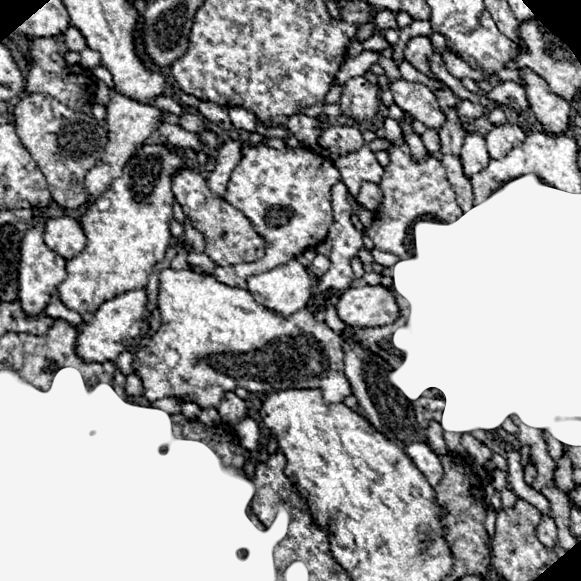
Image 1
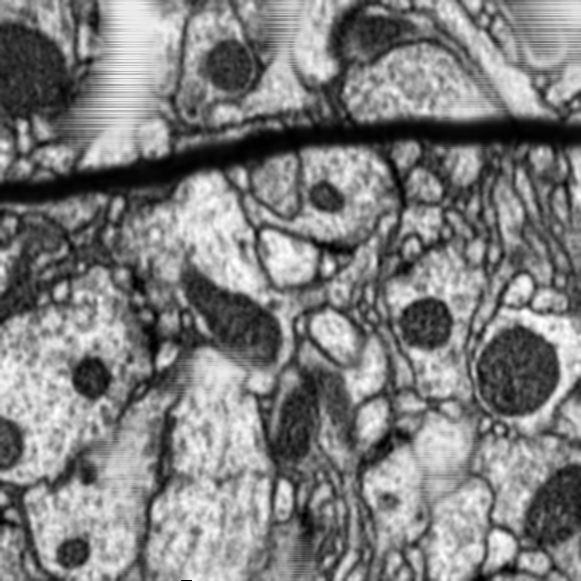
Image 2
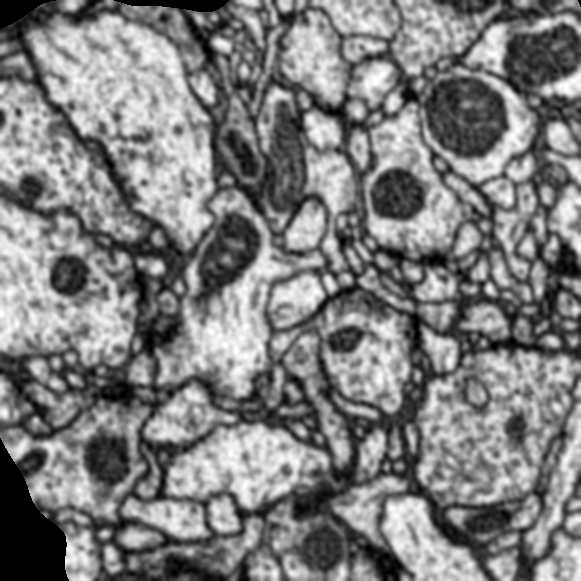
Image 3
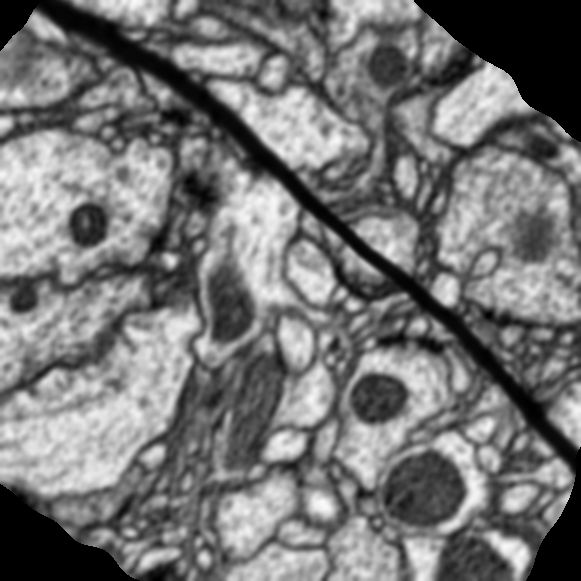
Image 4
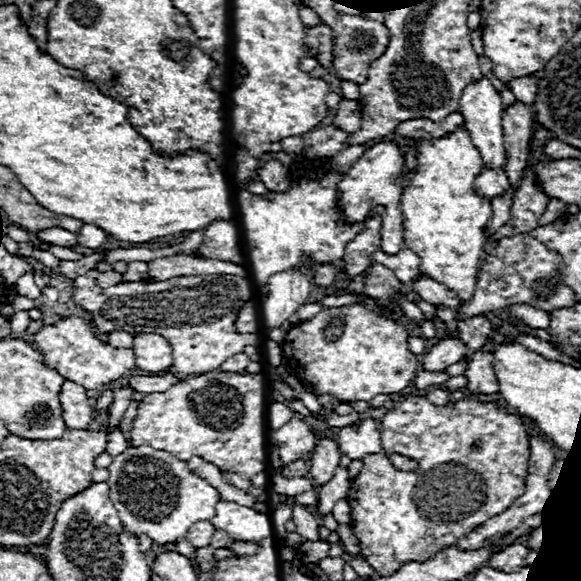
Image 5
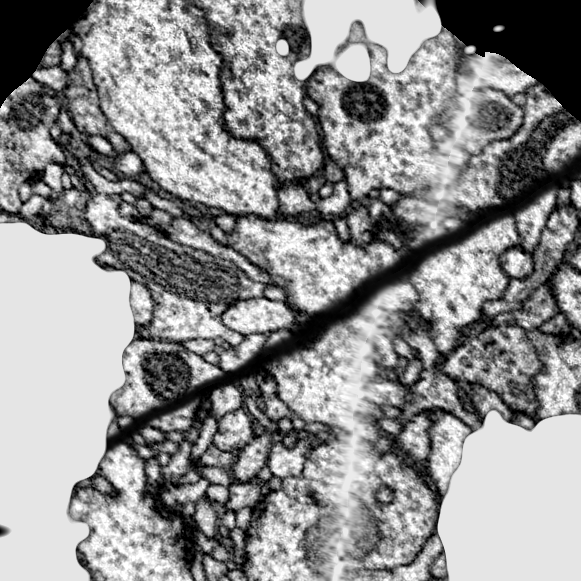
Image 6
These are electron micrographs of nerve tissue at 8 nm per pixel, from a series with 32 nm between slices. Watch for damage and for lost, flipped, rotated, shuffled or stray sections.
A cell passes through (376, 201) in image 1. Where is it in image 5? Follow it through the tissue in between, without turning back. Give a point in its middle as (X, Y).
(278, 413)

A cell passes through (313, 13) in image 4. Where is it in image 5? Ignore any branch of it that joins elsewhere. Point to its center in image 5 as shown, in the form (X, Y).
(554, 210)

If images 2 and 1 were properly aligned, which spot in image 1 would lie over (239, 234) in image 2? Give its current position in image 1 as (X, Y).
(235, 302)

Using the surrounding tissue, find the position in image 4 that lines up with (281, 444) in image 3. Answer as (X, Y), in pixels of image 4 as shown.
(315, 157)

